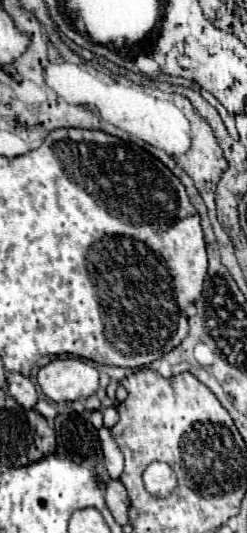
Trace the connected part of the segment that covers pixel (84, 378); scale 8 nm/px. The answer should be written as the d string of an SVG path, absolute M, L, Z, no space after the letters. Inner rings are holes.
M64 357L44 365L38 371L36 381L48 399L56 403L76 401L96 393L98 371L78 357Z

